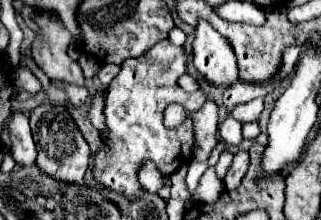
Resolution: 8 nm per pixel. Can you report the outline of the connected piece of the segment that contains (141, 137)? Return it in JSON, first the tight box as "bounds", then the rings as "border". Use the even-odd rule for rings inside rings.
{"bounds":[96,40,206,196],"border":[[[162,40],[158,44],[154,44],[146,54],[138,56],[138,58],[130,58],[122,64],[120,74],[110,82],[108,90],[106,90],[106,106],[104,106],[104,116],[106,116],[106,124],[108,124],[108,140],[104,142],[104,148],[96,154],[96,178],[104,184],[110,186],[112,190],[126,194],[126,196],[142,196],[144,188],[138,182],[136,170],[140,166],[142,160],[154,160],[154,164],[158,166],[158,170],[162,174],[174,174],[180,166],[188,164],[192,158],[192,148],[194,148],[194,130],[192,130],[192,118],[190,114],[194,114],[196,110],[202,108],[202,104],[206,102],[206,94],[204,92],[184,92],[176,80],[180,74],[186,72],[186,54],[180,46],[170,44],[170,40]],[[168,104],[182,104],[188,112],[188,118],[176,126],[176,128],[166,128],[164,122],[164,108]]]}

